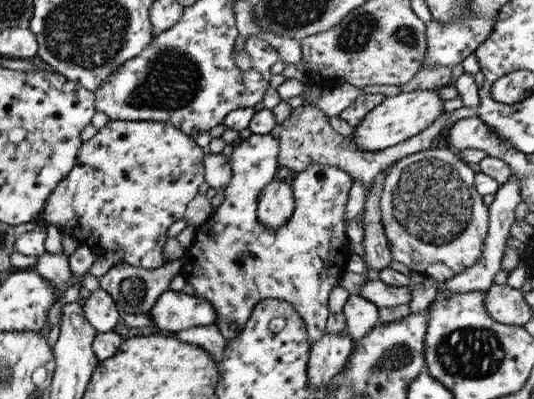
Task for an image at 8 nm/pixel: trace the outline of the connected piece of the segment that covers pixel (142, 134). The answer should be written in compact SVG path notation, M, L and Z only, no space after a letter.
M110 120L80 146L74 168L50 192L41 219L62 226L64 233L71 233L80 245L87 245L97 254L118 252L121 261L130 266L147 270L162 267L166 263L162 253L166 231L173 223L184 219L186 205L205 182L204 157L204 151L193 136L170 122Z

